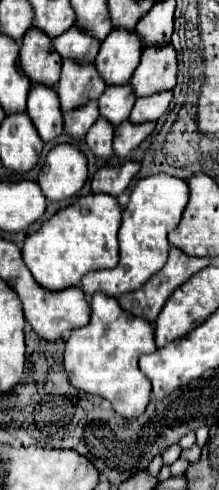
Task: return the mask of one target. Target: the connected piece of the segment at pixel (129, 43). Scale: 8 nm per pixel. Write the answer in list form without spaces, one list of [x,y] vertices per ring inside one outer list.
[[[113,30],[101,44],[95,68],[107,86],[125,86],[135,72],[143,46],[135,32]]]

